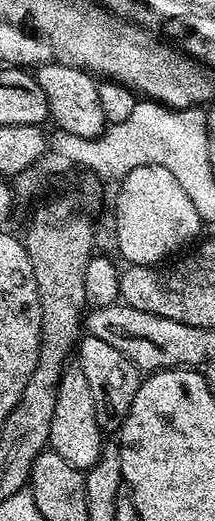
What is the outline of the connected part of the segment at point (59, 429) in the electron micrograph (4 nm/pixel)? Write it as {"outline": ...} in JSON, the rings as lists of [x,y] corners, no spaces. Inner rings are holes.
{"outline":[[[76,362],[66,363],[57,387],[55,414],[51,417],[48,447],[55,454],[59,454],[63,462],[86,473],[91,466],[95,466],[95,462],[99,462],[103,443],[101,436],[103,436],[103,430],[97,421],[95,402],[91,398],[91,386],[87,386],[87,378],[83,374],[81,365]]]}

